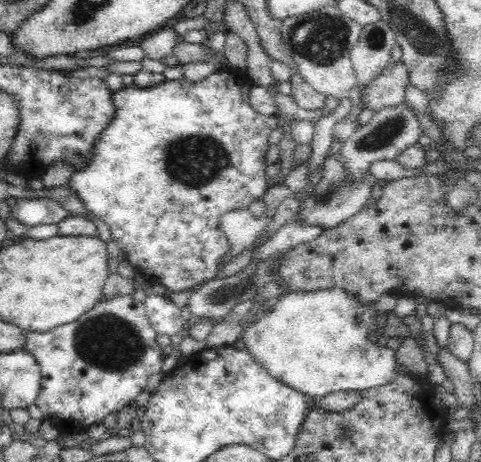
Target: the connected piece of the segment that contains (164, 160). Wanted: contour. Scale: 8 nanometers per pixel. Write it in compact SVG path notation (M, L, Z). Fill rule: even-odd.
M229 68L210 74L198 82L190 82L182 77L177 80L162 81L151 87L122 86L116 92L112 91L112 103L114 103L114 116L111 117L110 124L102 130L94 146L90 165L86 165L78 172L72 172L70 176L70 189L76 193L87 212L96 214L102 218L110 227L111 236L116 246L123 252L128 252L126 258L130 264L140 272L147 283L160 284L168 291L186 291L186 288L193 288L218 276L223 270L222 256L230 252L230 243L227 236L220 228L220 219L223 214L230 210L246 210L248 206L256 204L256 200L262 200L268 190L268 180L266 179L266 151L268 150L268 138L270 133L278 127L276 116L264 116L250 105L250 88L253 86L252 79L247 75L245 68Z

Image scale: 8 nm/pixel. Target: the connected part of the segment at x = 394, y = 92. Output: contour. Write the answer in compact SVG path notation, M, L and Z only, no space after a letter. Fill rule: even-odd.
M391 59L388 67L380 73L366 88L361 96L361 108L378 112L387 106L396 106L405 100L409 75L402 60Z

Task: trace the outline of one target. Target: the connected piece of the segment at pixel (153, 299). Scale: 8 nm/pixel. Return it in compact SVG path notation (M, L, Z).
M148 294L143 304L157 335L172 338L179 333L186 332L190 325L183 319L182 310L168 298Z

